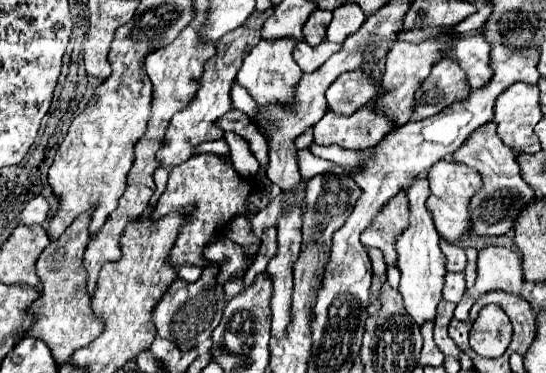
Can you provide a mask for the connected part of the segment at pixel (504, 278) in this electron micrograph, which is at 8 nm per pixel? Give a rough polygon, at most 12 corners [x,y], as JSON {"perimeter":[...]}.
{"perimeter":[[511,248],[479,250],[477,280],[455,308],[469,318],[485,292],[521,294],[521,256]]}

